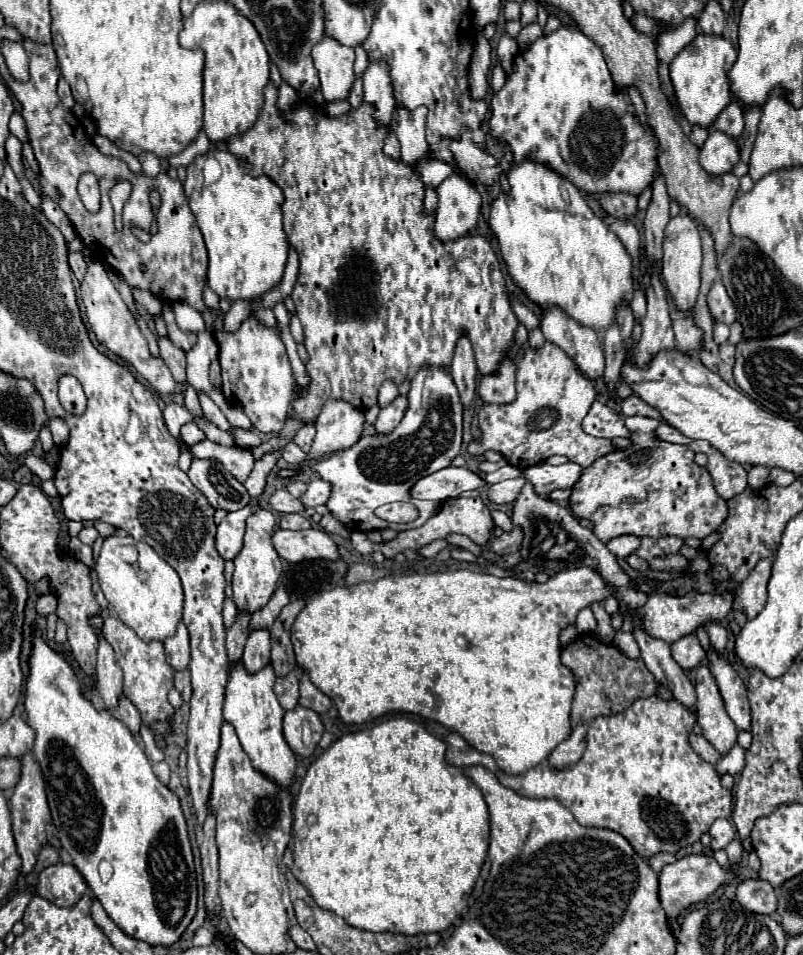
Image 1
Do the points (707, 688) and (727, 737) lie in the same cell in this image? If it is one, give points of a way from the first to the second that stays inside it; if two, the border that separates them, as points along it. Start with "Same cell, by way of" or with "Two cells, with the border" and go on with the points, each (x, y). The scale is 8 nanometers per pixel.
Same cell, by way of (718, 713)

